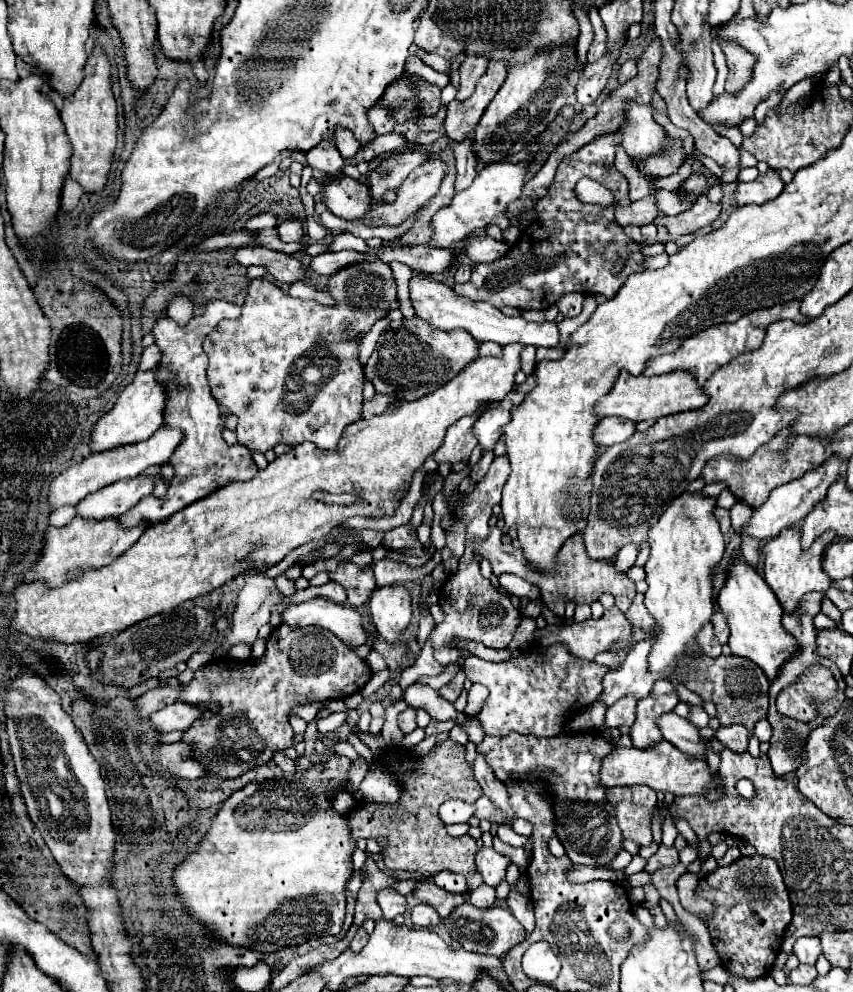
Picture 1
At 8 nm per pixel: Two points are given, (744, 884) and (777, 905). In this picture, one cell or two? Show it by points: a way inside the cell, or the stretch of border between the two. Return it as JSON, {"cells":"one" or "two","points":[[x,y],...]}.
{"cells":"one","points":[[763,890]]}

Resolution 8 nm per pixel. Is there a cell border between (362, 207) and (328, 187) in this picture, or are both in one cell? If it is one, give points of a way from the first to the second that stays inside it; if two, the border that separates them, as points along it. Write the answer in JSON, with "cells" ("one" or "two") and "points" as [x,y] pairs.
{"cells":"one","points":[[341,201]]}

